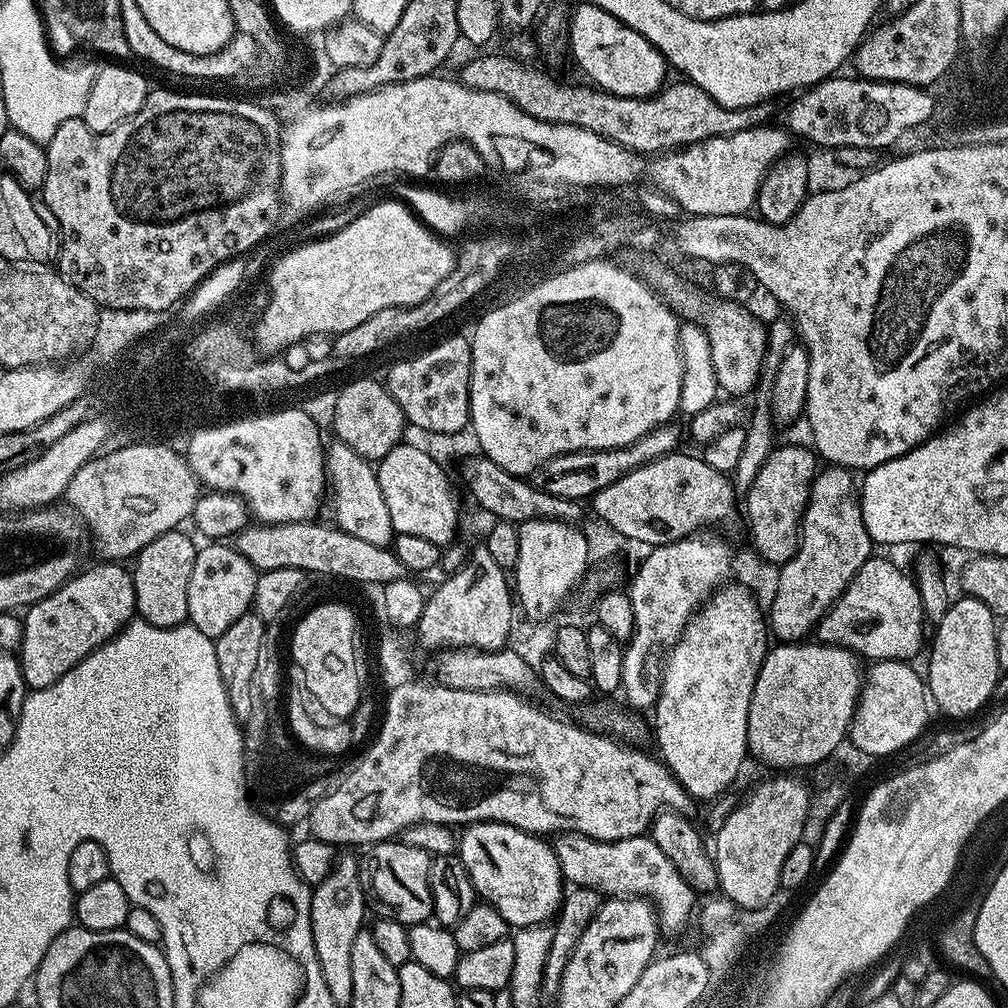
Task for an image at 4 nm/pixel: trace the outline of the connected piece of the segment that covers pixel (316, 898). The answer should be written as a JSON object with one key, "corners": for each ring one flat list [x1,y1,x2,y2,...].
{"corners":[[352,856,343,860,344,857,321,884,315,885,312,892,314,950,322,966,326,986,338,1006,348,1006,352,1003,354,990,352,962,357,951,356,939,359,938,360,927,364,924,364,888,360,885,360,868]]}

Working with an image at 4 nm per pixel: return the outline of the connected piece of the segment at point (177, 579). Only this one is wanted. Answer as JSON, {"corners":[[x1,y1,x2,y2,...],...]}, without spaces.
{"corners":[[180,530,170,532,165,536,160,536,154,542,150,542,149,544,147,544,147,546,144,547,141,552,136,553,134,557,134,563,136,563,136,565,131,565,130,568,130,575,132,578,132,589,134,590,134,594,136,595,135,611,138,613,139,619,143,621,143,623,151,624,154,628,178,628,188,619,188,607,186,606,186,586,190,582,190,570,192,569,192,564,194,563,194,561,196,561,196,554,198,548,197,545,192,545,191,542,188,541,182,533,183,531]]}

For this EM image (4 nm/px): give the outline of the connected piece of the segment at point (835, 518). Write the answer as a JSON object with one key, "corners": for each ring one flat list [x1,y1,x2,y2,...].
{"corners":[[839,466,825,469,811,481,811,499,804,509,802,535,795,555,778,572,784,584,796,592,796,596,775,596,770,604,770,628,780,642,803,641,807,637,804,635,812,632,825,613,844,595,849,581,860,569,861,557,874,548,874,541,864,525,861,505,857,497,856,500,852,497,853,473]]}

